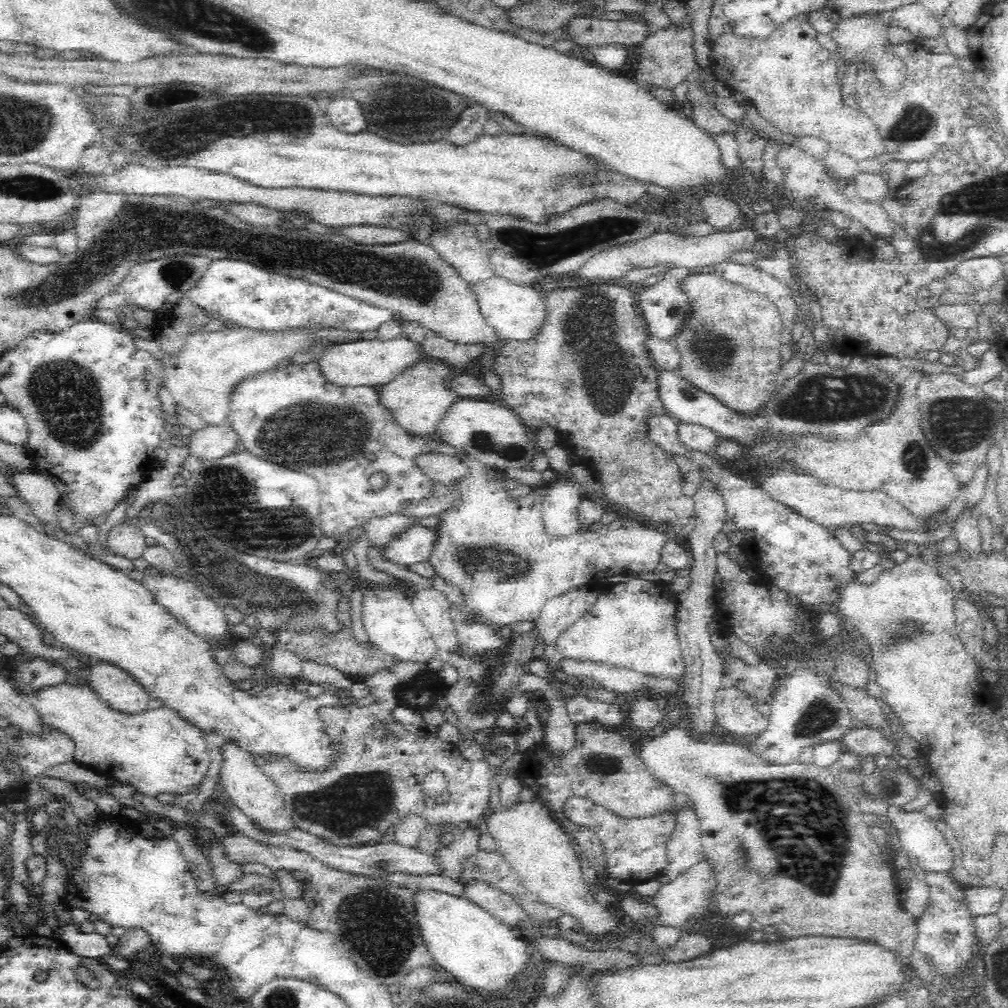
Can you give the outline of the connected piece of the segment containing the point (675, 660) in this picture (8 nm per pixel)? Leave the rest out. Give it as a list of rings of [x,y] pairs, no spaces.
[[[632,578],[604,590],[594,608],[560,634],[554,644],[556,650],[563,658],[578,662],[625,666],[641,673],[682,681],[686,663],[676,629],[677,608],[666,595],[670,590],[660,588],[657,583]]]

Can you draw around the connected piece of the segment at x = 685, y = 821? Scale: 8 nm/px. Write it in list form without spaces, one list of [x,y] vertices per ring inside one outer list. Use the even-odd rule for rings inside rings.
[[[691,804],[674,808],[677,823],[667,845],[668,866],[657,878],[665,882],[696,864],[703,856],[700,819]]]

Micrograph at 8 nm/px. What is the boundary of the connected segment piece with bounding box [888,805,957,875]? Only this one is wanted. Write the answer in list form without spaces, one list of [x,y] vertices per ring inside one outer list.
[[[889,805],[888,807],[890,807],[888,818],[890,818],[892,826],[897,830],[903,852],[906,855],[912,855],[912,859],[917,861],[917,864],[927,875],[932,874],[932,872],[949,874],[950,868],[957,864],[954,861],[952,848],[942,837],[942,833],[936,830],[934,820],[930,819],[922,811],[908,812],[898,806]]]

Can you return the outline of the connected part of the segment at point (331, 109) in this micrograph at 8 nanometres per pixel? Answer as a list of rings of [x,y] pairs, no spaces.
[[[354,97],[333,98],[327,106],[326,115],[336,129],[343,133],[358,134],[367,128],[364,111]]]

